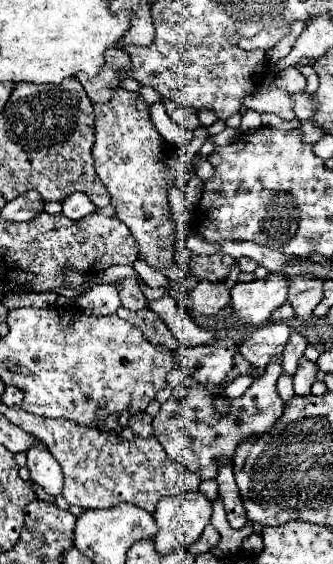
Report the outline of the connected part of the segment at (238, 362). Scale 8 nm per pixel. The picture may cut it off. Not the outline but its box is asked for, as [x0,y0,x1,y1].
[230,349,252,380]

